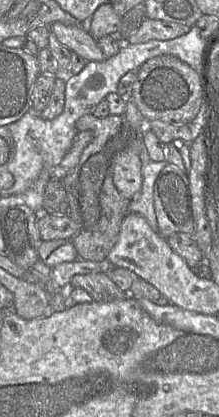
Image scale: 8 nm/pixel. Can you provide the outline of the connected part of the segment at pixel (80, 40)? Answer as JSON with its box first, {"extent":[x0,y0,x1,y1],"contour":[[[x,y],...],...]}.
{"extent":[49,22,106,62],"contour":[[[54,22],[49,26],[49,30],[56,35],[61,44],[87,62],[99,62],[106,59],[97,39],[88,32],[86,27]]]}

